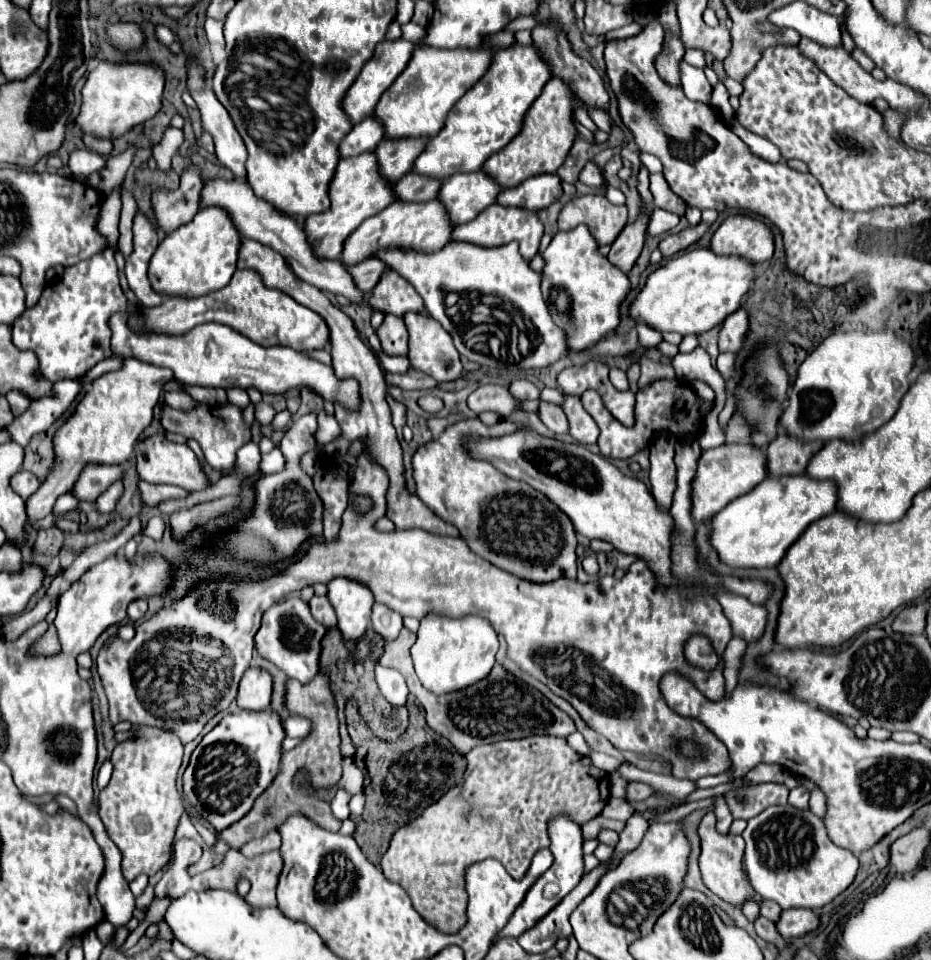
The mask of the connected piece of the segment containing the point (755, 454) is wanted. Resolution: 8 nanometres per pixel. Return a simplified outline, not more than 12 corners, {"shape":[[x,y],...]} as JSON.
{"shape":[[748,444],[704,450],[692,518],[704,522],[766,478]]}

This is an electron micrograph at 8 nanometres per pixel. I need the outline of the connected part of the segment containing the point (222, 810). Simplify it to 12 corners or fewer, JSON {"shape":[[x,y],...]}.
{"shape":[[276,712],[224,716],[192,752],[184,798],[216,832],[278,774]]}

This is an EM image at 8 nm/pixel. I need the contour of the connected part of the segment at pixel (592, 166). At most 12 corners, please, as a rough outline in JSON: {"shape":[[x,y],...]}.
{"shape":[[594,160],[580,172],[590,188],[606,186],[604,170]]}

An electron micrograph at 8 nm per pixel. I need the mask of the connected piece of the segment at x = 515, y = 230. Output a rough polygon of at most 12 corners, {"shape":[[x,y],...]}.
{"shape":[[492,204],[450,240],[520,242],[532,260],[544,234],[536,212]]}

